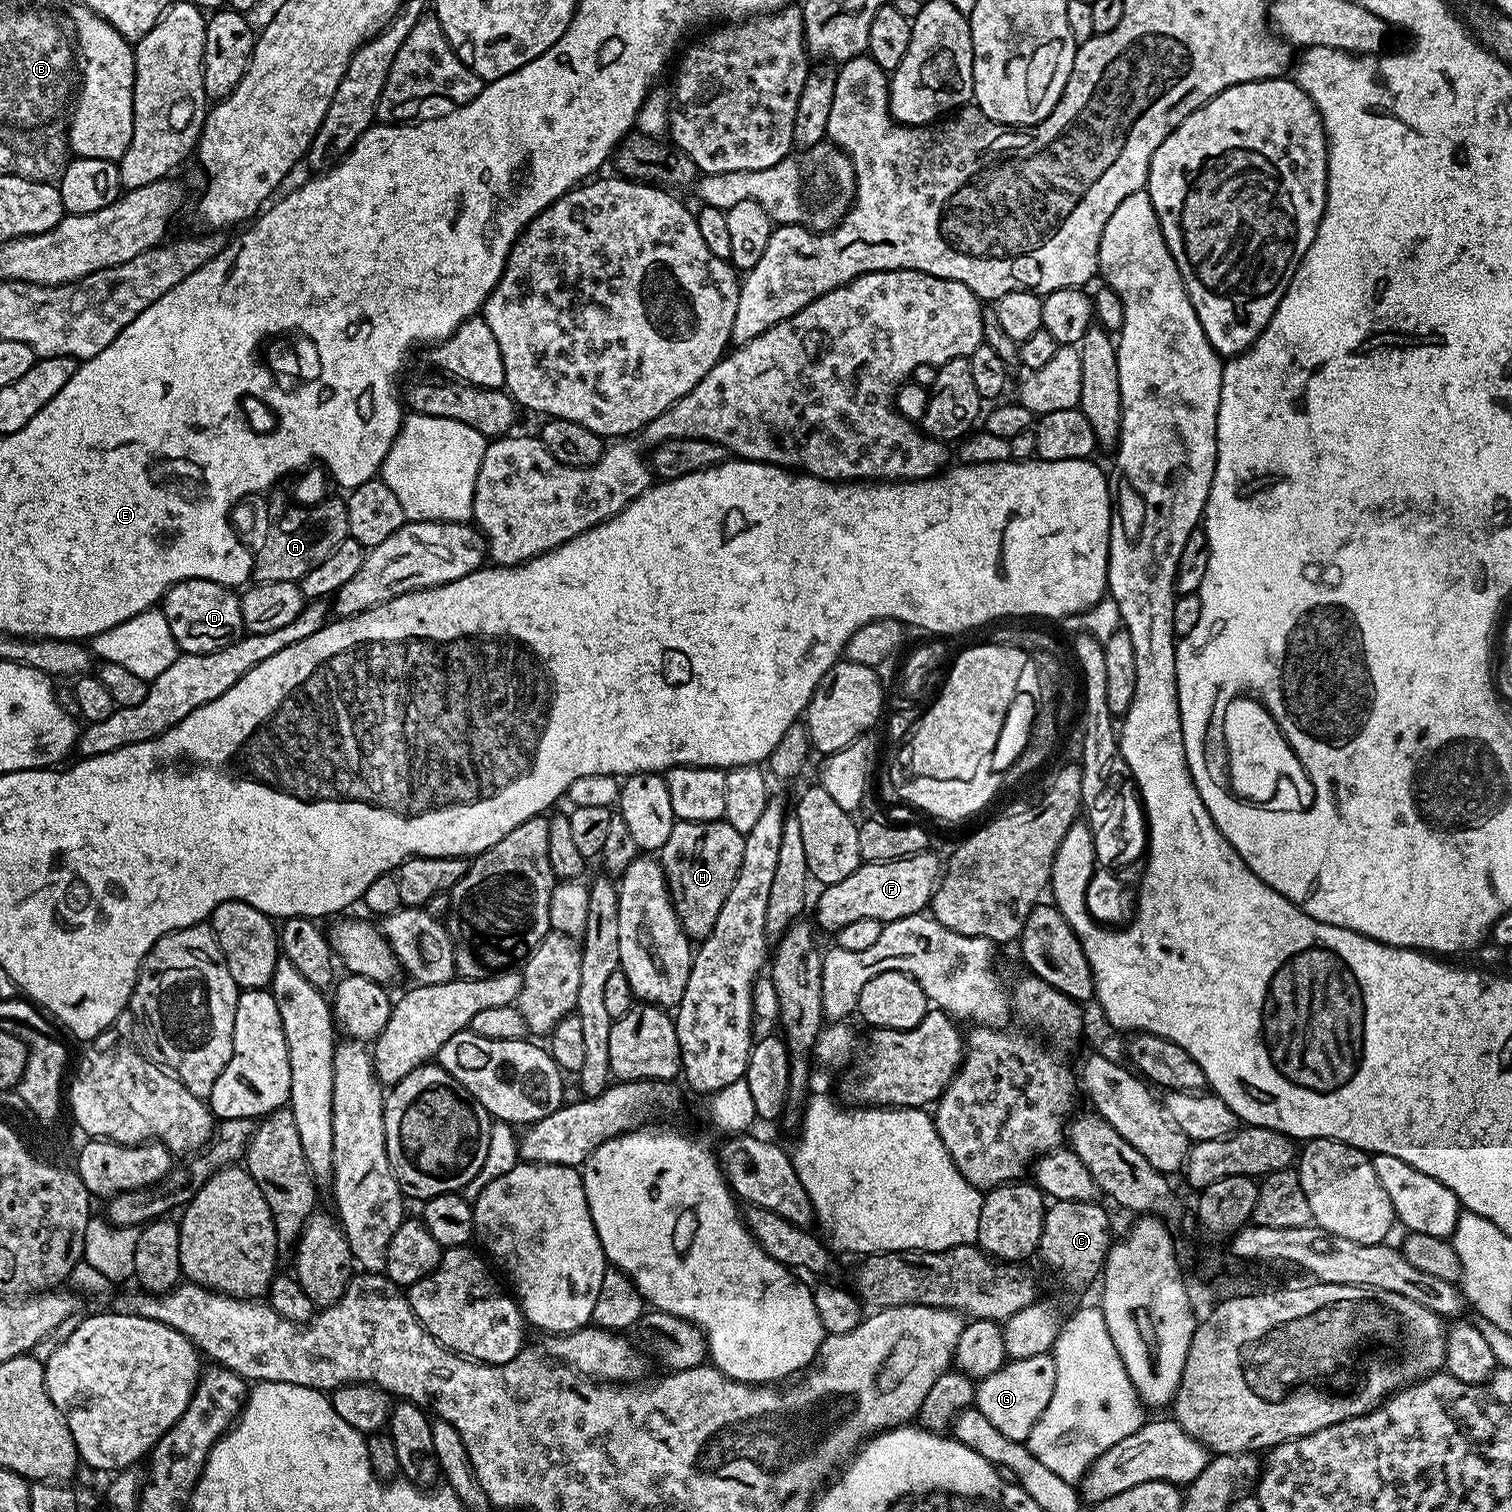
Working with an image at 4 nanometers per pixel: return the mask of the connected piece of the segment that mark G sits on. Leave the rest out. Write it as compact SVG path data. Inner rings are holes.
M1050 1354L1008 1360L998 1371L976 1384L974 1406L986 1414L988 1421L1001 1434L1006 1434L1006 1438L1027 1441L1030 1430L1034 1430L1034 1422L1042 1418L1042 1410L1046 1410L1046 1406L1050 1406L1050 1398L1054 1398L1054 1382L1057 1378L1056 1363Z

